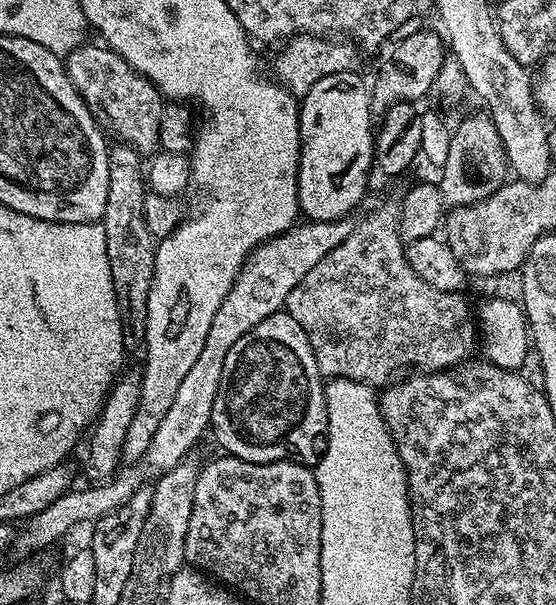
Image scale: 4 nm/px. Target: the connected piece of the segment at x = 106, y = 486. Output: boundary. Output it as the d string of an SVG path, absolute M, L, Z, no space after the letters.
M349 214L341 220L314 220L300 222L287 228L282 234L270 238L258 245L253 251L244 268L238 274L230 294L218 306L218 314L214 314L214 322L210 322L210 330L206 334L206 343L198 353L194 366L186 373L186 378L178 385L174 402L170 410L162 418L154 439L136 464L130 464L117 471L113 478L97 483L92 488L80 488L67 491L64 496L50 504L30 518L28 529L19 533L21 540L30 550L44 550L47 544L60 540L75 524L95 522L110 515L118 506L122 506L136 492L145 487L144 484L155 481L164 473L174 470L174 466L185 463L189 459L188 451L209 431L212 423L212 407L214 398L218 398L218 386L222 382L222 366L226 366L226 354L234 347L234 342L242 338L242 334L250 334L258 322L270 318L270 314L281 311L287 305L290 290L334 250L334 246L342 246L350 234L354 234L358 223L355 215Z

